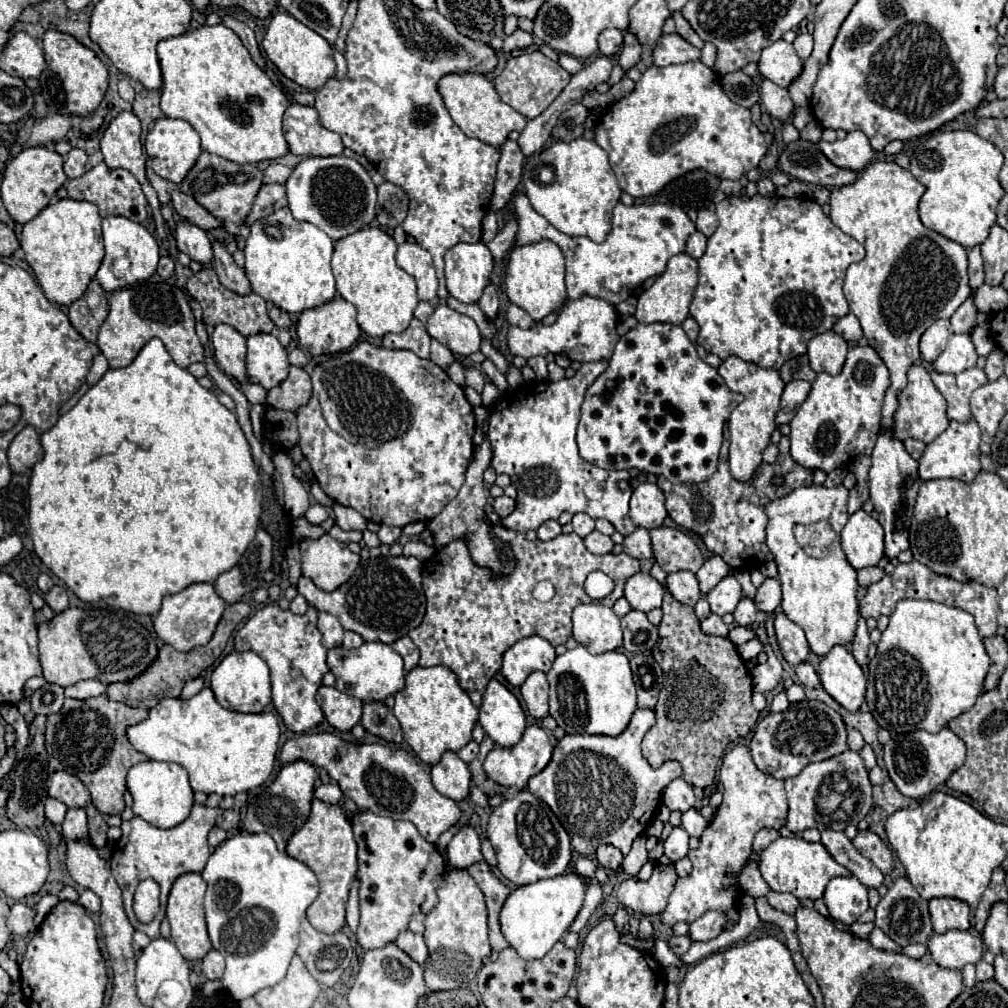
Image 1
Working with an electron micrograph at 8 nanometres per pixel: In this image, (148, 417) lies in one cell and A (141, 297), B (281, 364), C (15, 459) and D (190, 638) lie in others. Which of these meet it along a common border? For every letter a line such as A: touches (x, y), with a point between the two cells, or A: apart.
A: touches (144, 345)
B: apart
C: touches (42, 456)
D: touches (180, 591)

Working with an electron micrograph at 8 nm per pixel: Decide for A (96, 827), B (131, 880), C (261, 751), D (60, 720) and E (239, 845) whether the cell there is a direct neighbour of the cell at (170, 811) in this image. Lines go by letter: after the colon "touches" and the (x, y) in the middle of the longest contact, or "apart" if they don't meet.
A: apart
B: touches (161, 827)
C: touches (178, 765)
D: touches (130, 768)
E: apart

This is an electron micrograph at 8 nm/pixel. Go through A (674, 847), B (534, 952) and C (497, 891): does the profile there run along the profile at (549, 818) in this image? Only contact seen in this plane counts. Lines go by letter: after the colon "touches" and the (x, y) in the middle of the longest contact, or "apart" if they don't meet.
A: apart
B: touches (541, 879)
C: touches (503, 877)

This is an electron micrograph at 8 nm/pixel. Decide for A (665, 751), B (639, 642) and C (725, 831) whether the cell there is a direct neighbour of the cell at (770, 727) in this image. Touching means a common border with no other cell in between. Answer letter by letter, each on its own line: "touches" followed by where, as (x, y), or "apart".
A: touches (755, 725)
B: apart
C: touches (760, 769)

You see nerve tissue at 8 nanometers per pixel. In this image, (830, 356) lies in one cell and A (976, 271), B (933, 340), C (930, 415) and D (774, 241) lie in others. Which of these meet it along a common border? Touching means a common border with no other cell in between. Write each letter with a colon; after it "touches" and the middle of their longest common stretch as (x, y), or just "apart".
A: apart
B: apart
C: apart
D: touches (814, 336)

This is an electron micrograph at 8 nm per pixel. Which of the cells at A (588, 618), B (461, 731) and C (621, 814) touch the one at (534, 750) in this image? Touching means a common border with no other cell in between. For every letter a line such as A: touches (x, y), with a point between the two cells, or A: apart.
A: apart
B: apart
C: touches (543, 767)

